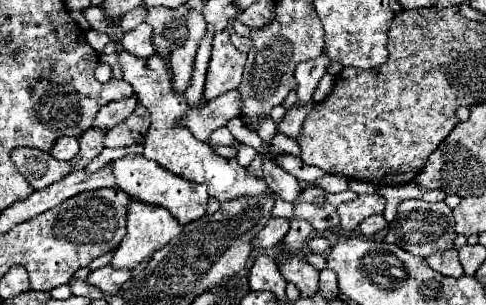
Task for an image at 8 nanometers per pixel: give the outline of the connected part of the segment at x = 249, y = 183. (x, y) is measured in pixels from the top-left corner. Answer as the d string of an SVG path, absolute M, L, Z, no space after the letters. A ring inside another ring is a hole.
M116 41L118 47L118 55L120 55L120 65L122 65L122 73L124 73L124 81L128 81L134 87L134 93L140 97L142 105L150 111L152 115L152 125L150 131L146 135L144 141L144 157L156 161L162 169L192 181L192 183L208 183L208 195L214 197L220 205L226 201L234 201L234 199L242 199L242 197L256 197L262 199L266 195L270 195L270 189L266 187L266 183L256 177L250 175L246 167L242 167L236 159L224 159L220 155L216 155L208 143L198 141L188 127L178 125L178 121L182 119L182 115L186 115L188 105L184 95L176 95L170 89L170 73L168 73L168 63L154 55L150 59L140 59L134 57L130 53L126 53L120 45L120 41Z

